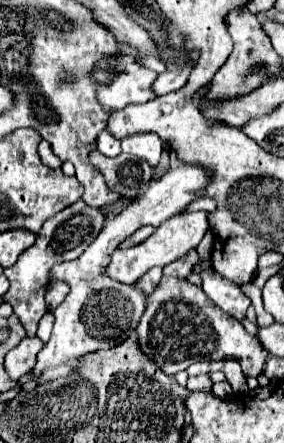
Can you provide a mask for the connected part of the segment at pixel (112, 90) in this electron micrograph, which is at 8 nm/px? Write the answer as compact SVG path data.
M120 55L118 59L112 59L112 63L116 65L116 69L120 69L118 77L112 77L112 73L106 67L98 67L96 69L96 81L100 83L98 87L98 101L104 107L104 111L118 111L124 109L126 105L138 105L138 103L148 103L152 99L156 99L158 95L152 91L152 81L156 81L156 73L146 69L144 65L140 65L134 57L130 55Z

